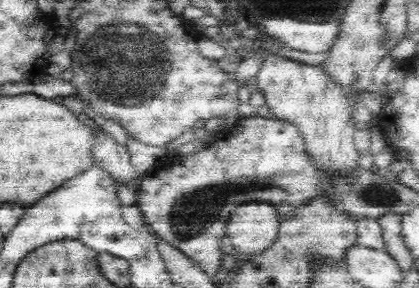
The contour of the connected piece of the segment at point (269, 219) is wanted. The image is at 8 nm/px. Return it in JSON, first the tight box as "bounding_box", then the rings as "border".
{"bounding_box":[226,201,281,259],"border":[[[256,201],[237,206],[226,224],[226,233],[230,237],[227,244],[232,245],[244,259],[260,254],[277,239],[278,224],[281,224],[281,217],[272,203]]]}

